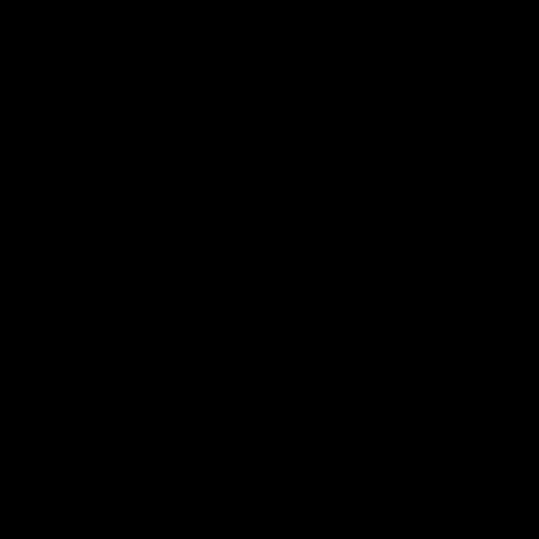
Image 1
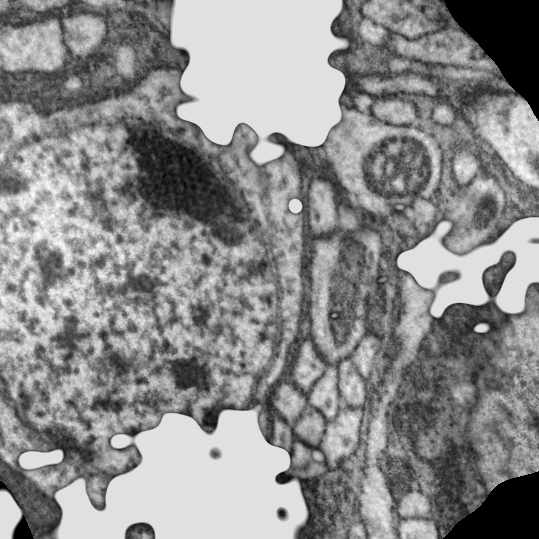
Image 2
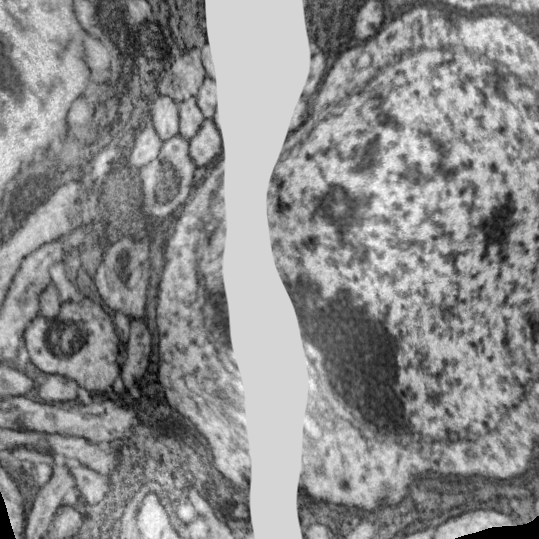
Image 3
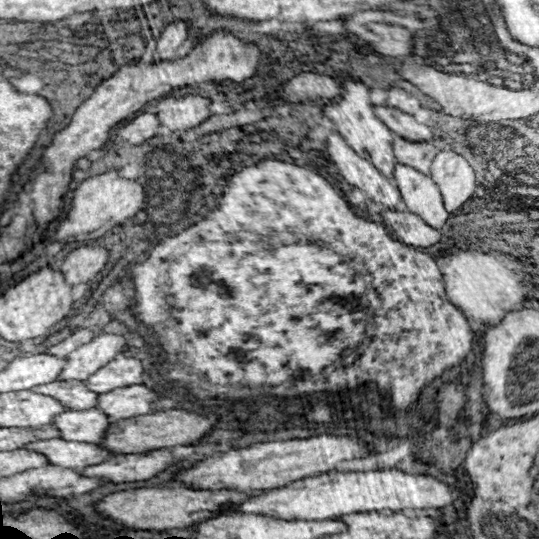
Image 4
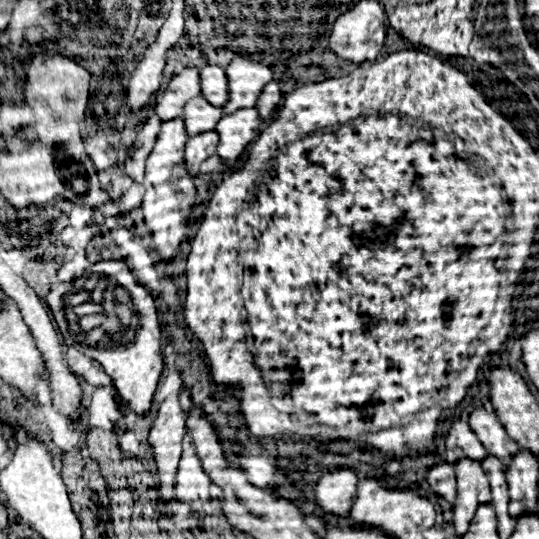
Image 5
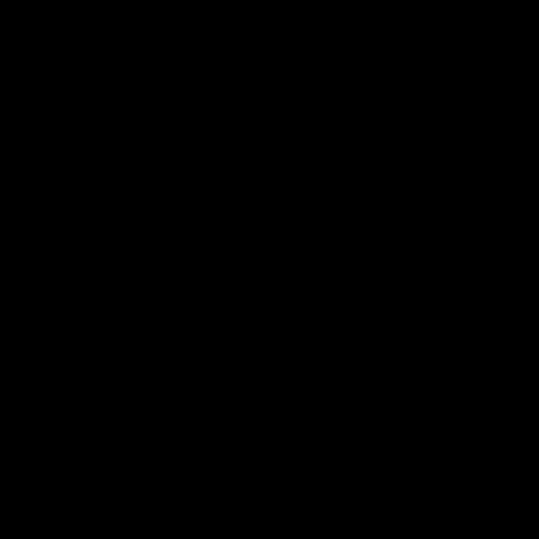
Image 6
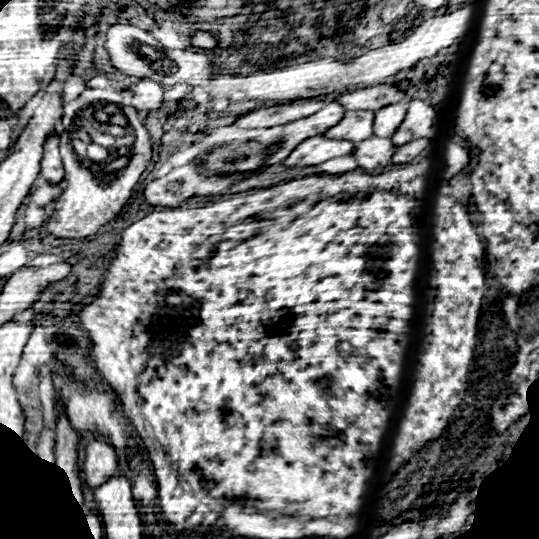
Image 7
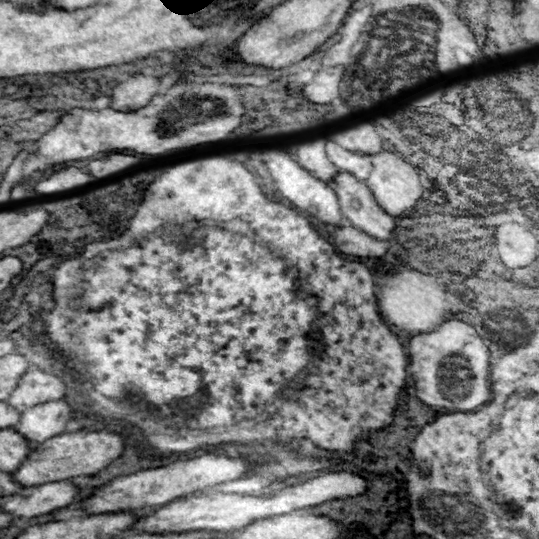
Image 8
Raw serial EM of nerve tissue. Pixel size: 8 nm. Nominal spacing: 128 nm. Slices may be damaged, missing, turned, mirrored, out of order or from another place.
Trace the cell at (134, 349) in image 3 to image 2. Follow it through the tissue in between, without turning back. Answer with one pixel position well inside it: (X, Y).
(322, 198)

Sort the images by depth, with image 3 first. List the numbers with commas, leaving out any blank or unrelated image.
3, 2, 7, 5, 8, 4

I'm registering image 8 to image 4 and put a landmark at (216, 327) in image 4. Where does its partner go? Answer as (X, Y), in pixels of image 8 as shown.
(158, 338)

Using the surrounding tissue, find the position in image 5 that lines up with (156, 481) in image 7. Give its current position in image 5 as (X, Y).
(387, 460)

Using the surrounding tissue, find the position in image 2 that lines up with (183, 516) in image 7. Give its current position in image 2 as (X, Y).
(6, 139)

